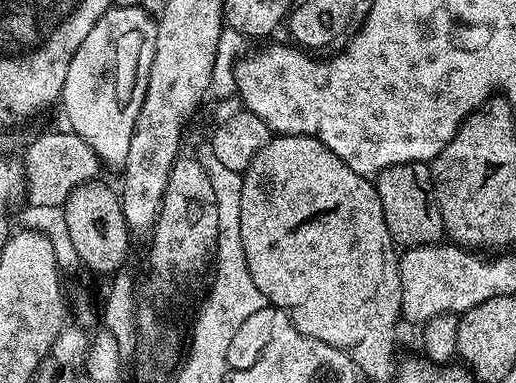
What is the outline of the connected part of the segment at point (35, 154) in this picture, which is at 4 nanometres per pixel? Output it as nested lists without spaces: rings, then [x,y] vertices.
[[[45,133],[37,138],[21,157],[24,183],[26,185],[25,201],[37,207],[63,206],[74,189],[96,180],[100,176],[101,162],[95,149],[89,147],[85,139],[75,133]]]

